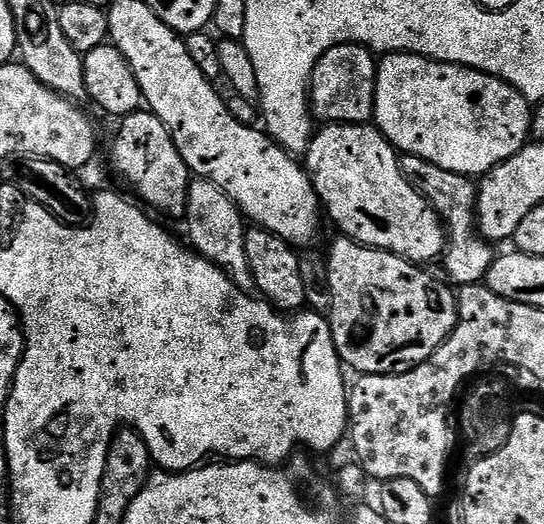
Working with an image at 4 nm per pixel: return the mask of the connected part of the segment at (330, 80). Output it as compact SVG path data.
M342 43L328 49L316 65L310 78L310 106L315 120L323 119L323 124L364 123L369 124L374 117L374 94L378 63L375 52L358 43Z

